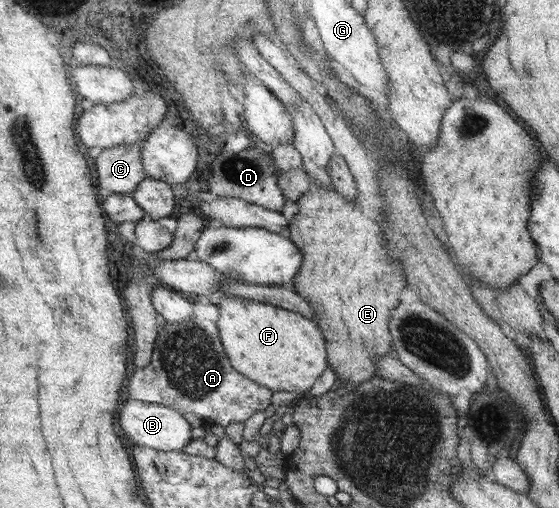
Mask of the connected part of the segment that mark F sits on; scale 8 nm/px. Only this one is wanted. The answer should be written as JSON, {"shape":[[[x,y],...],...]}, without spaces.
{"shape":[[[229,297],[221,301],[220,337],[235,370],[271,390],[306,395],[330,367],[328,342],[319,326],[286,308],[258,300]]]}

